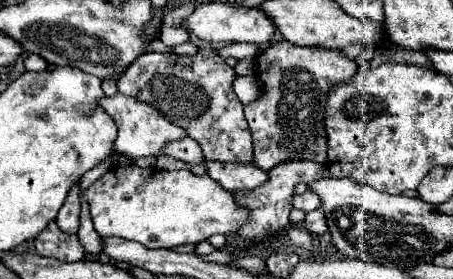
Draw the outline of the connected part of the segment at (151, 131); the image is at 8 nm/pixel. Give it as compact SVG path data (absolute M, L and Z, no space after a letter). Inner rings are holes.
M116 93L112 97L102 97L102 101L98 101L98 103L114 119L114 123L118 127L114 149L122 155L128 155L128 157L158 157L162 147L168 141L176 141L176 139L186 137L186 131L182 127L166 121L156 109L152 109L152 105L138 101L134 97L126 97L122 93Z

